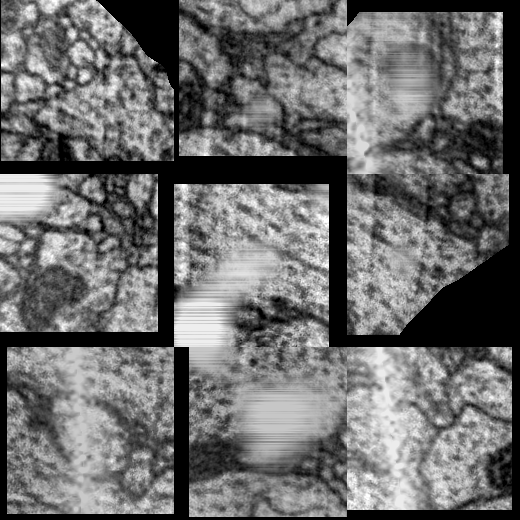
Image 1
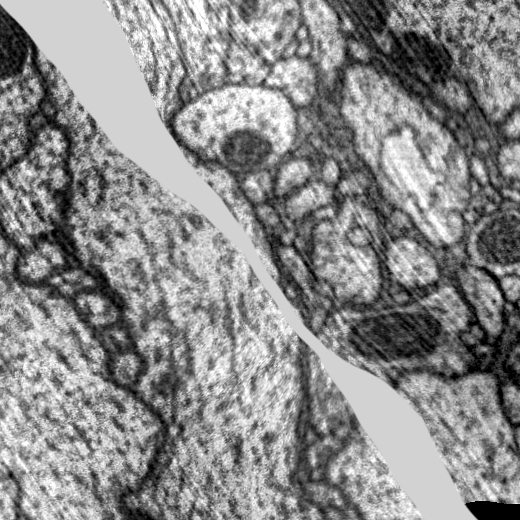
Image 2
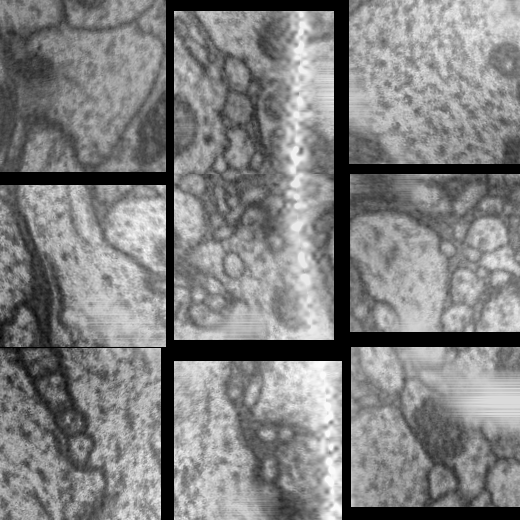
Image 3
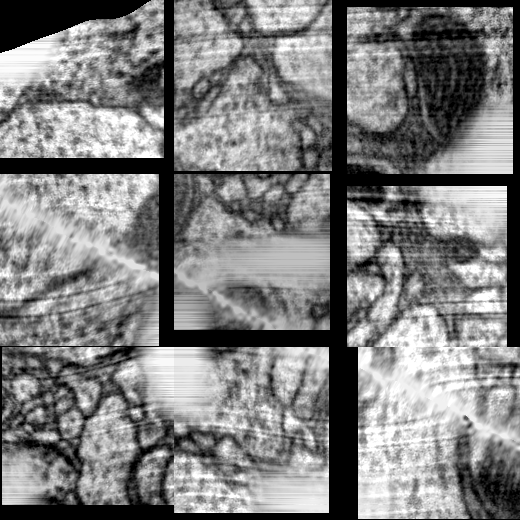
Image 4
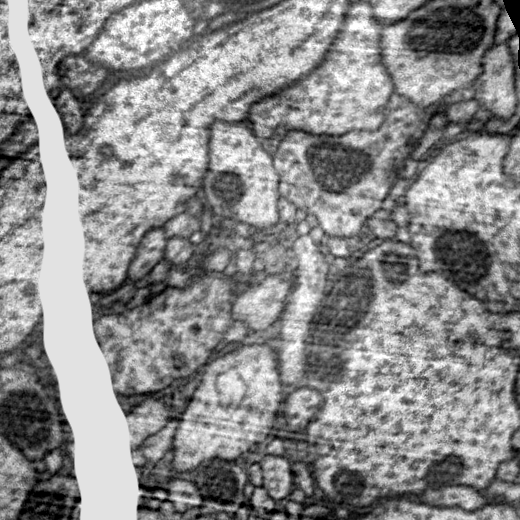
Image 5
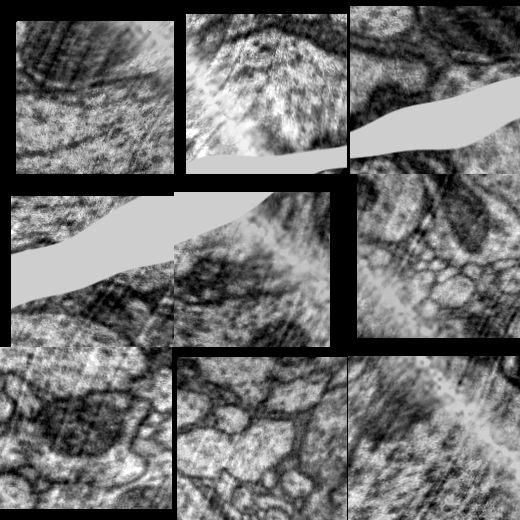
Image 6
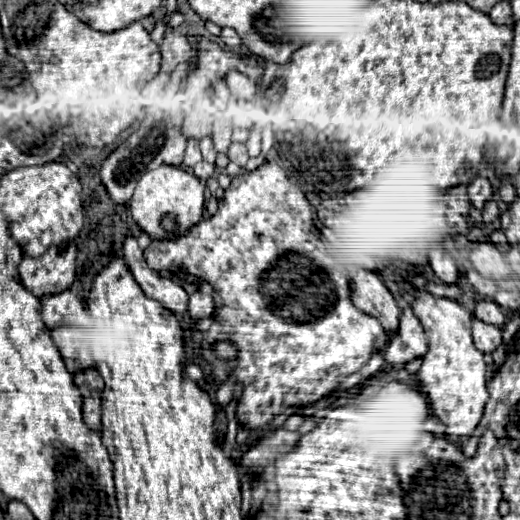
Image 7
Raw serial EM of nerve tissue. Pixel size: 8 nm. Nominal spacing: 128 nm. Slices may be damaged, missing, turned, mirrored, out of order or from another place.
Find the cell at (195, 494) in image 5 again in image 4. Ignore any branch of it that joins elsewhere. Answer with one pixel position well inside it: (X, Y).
(70, 426)

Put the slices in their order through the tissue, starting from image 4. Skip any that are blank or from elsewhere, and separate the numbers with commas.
4, 7, 6, 3, 5, 2, 1

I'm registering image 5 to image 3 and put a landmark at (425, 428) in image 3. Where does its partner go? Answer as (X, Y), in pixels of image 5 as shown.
(32, 507)

